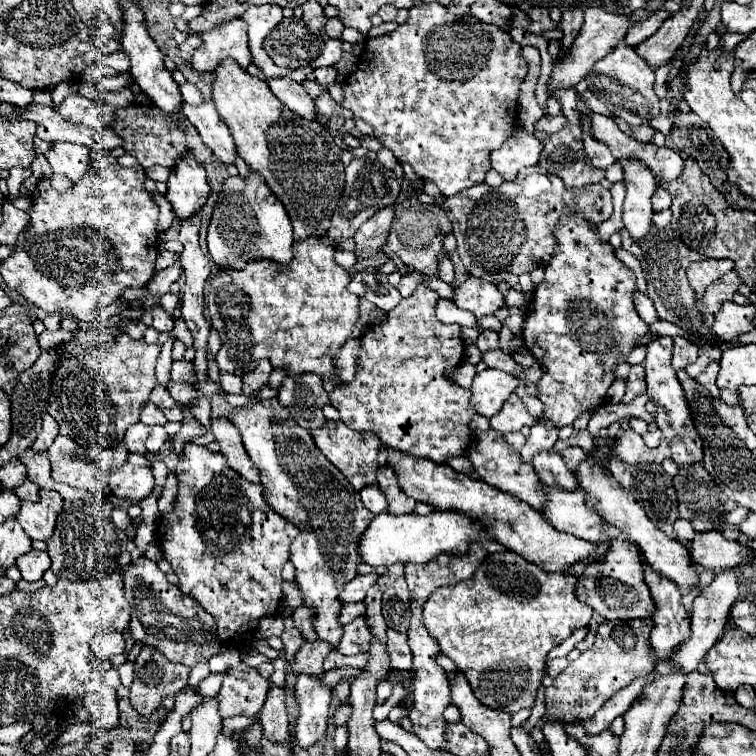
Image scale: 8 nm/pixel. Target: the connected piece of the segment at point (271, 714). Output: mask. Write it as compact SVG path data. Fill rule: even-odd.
M272 686L262 706L262 732L270 742L284 742L288 738L288 714L284 706L284 688Z

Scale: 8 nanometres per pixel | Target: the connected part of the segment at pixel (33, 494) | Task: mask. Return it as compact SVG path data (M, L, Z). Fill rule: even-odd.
M24 478L24 482L18 488L14 488L14 494L20 500L30 500L30 502L38 502L40 500L38 492L40 492L40 486L34 484L30 478Z

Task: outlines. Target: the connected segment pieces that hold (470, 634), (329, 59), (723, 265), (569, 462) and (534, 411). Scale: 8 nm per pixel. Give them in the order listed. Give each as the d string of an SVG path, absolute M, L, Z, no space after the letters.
M510 550L496 552L486 556L470 580L436 588L424 604L422 620L428 634L438 642L440 652L464 672L476 698L494 710L508 710L512 714L520 708L534 706L548 652L562 644L572 630L588 626L592 618L592 608L576 598L574 586L576 576L572 574L546 572Z
M328 40L322 54L314 60L314 68L322 68L322 66L334 66L342 56L342 42L340 40Z
M708 258L708 260L702 260L702 262L692 262L686 272L688 272L688 282L696 292L696 298L700 298L704 294L704 290L706 290L706 286L710 282L714 282L720 276L724 276L732 268L734 268L732 260Z
M570 446L570 448L562 450L560 456L564 458L564 462L566 462L566 466L568 466L570 470L576 470L576 464L580 464L580 462L586 458L584 450L578 448L578 446Z
M520 386L516 392L520 392L520 394L522 394L522 400L524 400L526 408L530 410L530 414L532 414L534 418L540 418L540 416L542 416L542 412L544 412L544 404L542 404L538 398L532 398L532 396L528 396L528 394L524 392L524 386Z

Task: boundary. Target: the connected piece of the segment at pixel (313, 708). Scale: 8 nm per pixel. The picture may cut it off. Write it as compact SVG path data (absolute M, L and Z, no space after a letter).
M298 674L296 696L300 704L296 742L302 748L308 748L326 734L332 690L320 682L320 676Z

